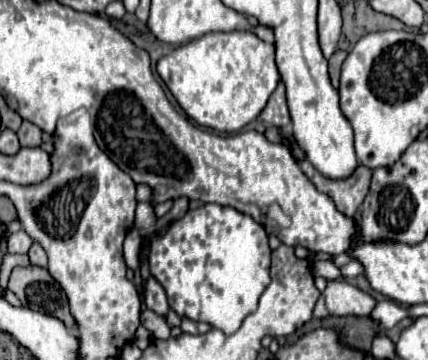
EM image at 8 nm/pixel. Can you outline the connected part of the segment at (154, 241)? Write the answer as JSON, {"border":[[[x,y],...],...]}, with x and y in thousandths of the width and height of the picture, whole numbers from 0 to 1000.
{"border":[[[488,564],[465,581],[437,586],[428,608],[395,625],[395,642],[381,658],[353,658],[348,747],[353,764],[390,808],[395,853],[409,858],[418,881],[488,897],[493,908],[507,908],[526,925],[549,925],[568,886],[586,875],[586,864],[596,864],[605,825],[629,786],[629,731],[633,692],[614,625],[605,625],[591,603],[558,592],[554,581],[530,569]]]}

